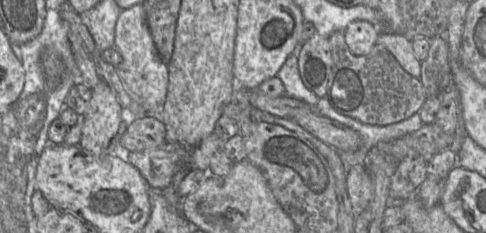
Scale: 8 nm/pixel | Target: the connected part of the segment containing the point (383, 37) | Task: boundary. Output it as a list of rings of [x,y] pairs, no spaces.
[[[380,32],[376,43],[384,46],[407,73],[420,77],[421,62],[414,55],[411,40],[399,33]]]

